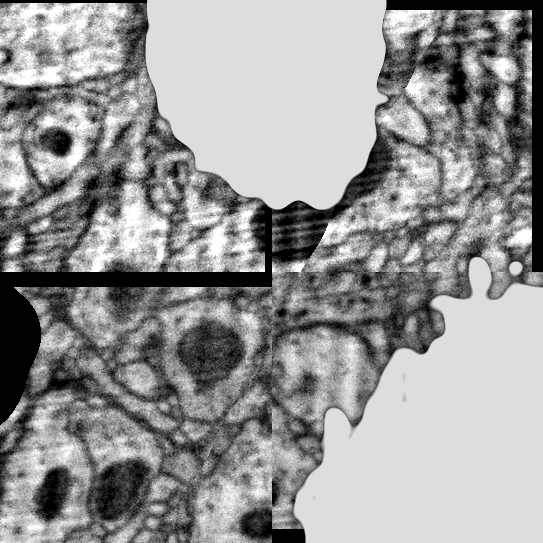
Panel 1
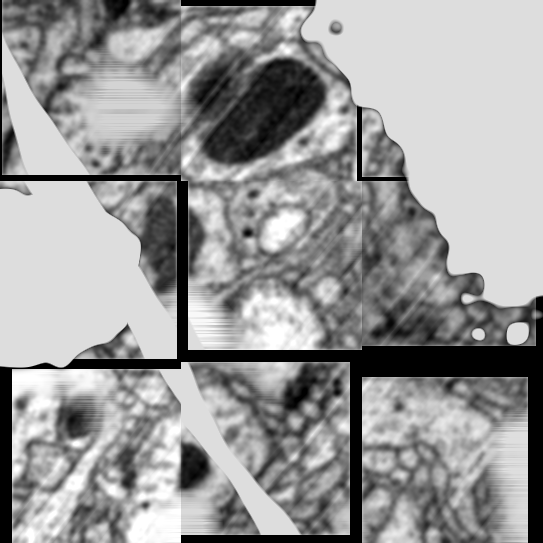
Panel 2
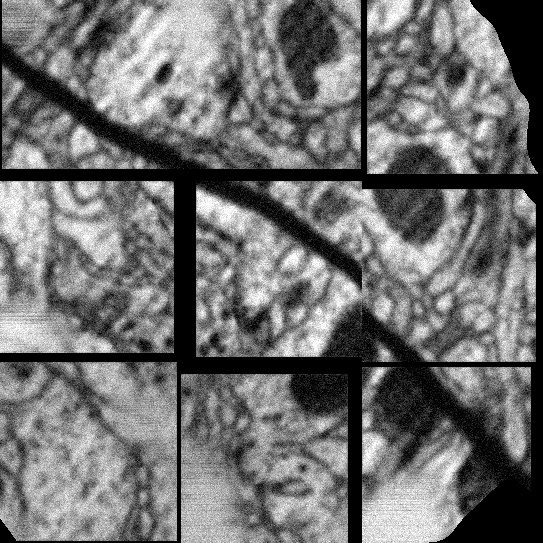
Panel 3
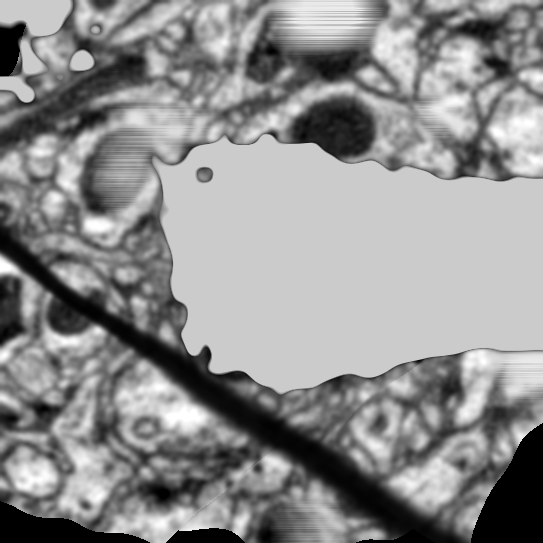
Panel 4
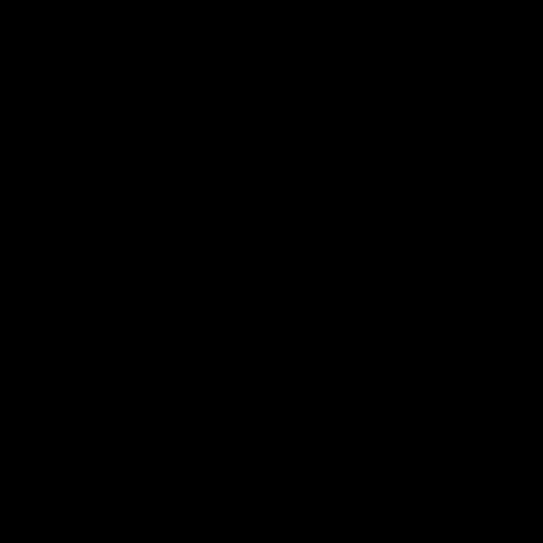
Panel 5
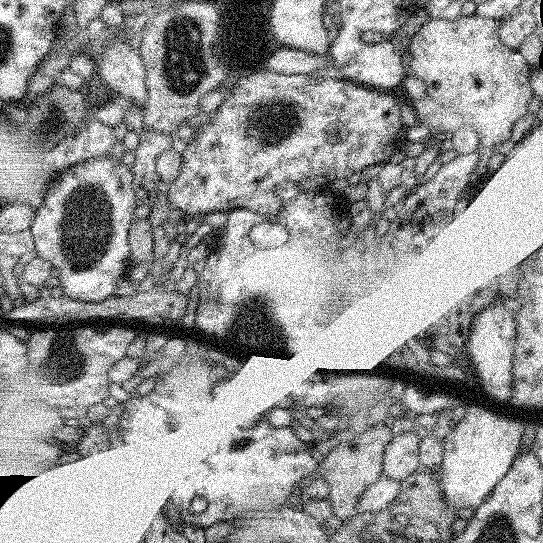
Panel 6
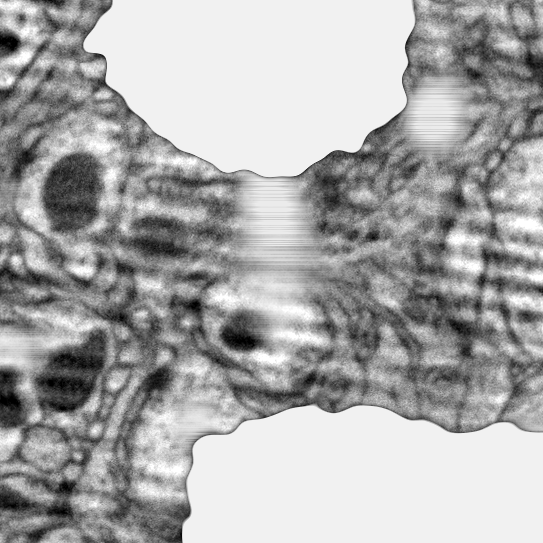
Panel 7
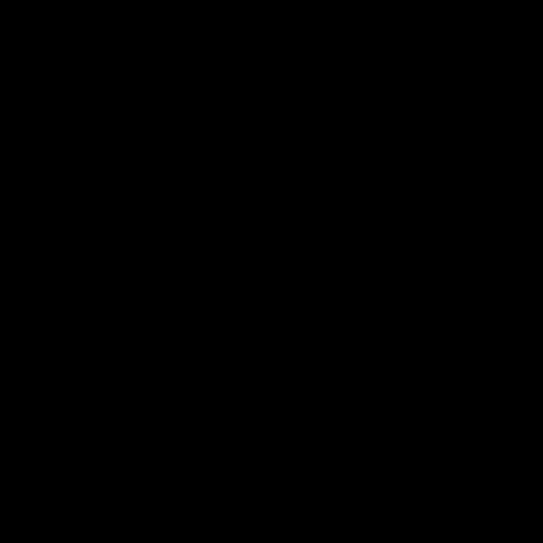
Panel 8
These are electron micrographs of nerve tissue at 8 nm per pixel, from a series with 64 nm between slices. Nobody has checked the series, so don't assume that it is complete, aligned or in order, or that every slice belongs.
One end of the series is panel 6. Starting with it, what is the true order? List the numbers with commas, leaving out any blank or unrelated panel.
6, 4, 3, 7, 1, 2

